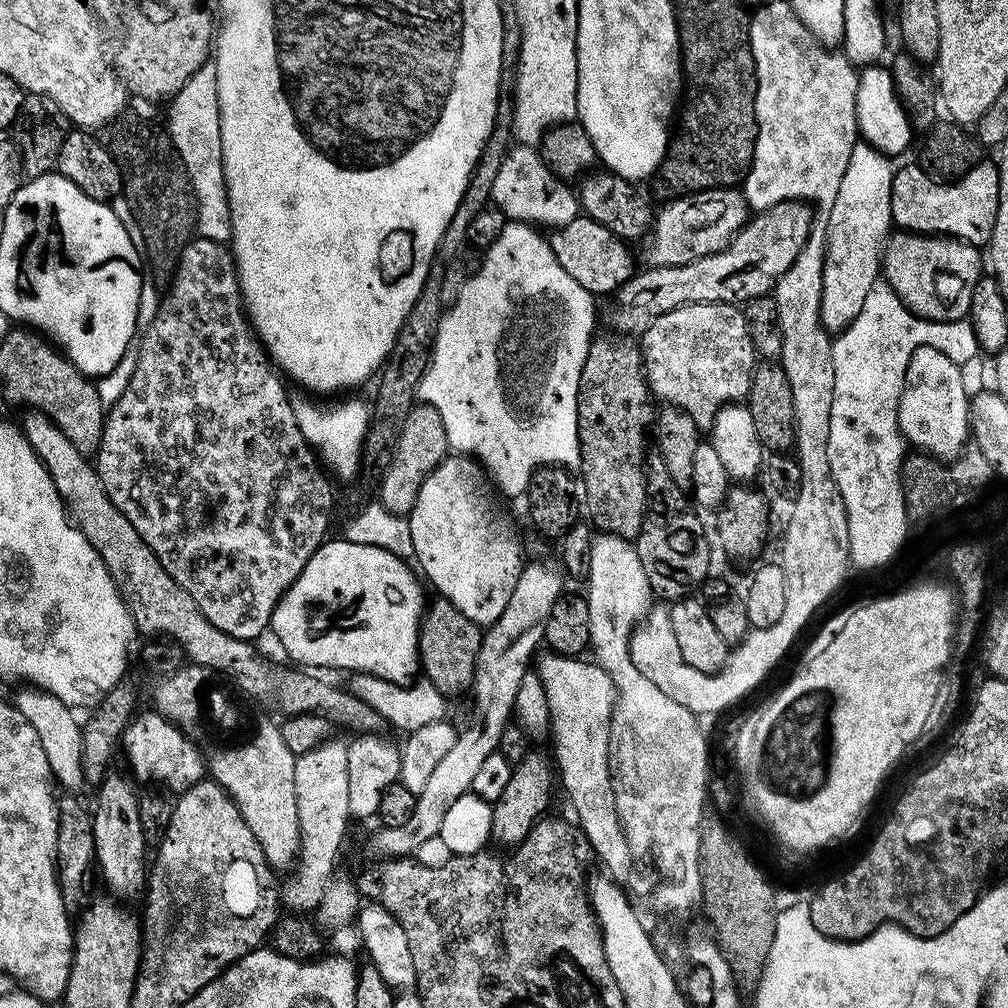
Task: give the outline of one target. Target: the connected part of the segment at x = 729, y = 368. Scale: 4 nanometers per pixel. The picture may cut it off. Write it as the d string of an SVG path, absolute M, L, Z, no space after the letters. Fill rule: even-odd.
M687 304L664 312L639 337L648 390L657 401L688 412L700 430L711 429L714 418L725 404L743 401L750 390L758 357L746 326L743 311L734 304Z

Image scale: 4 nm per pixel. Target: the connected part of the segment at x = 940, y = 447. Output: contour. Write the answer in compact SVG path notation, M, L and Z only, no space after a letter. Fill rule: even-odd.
M943 347L916 348L908 363L904 379L904 393L898 406L898 426L909 445L917 444L921 453L935 456L945 462L951 461L964 451L970 440L970 392L964 389L961 365Z

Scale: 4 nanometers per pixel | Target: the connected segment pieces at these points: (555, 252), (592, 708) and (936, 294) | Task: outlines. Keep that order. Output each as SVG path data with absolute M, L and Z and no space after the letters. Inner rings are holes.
M579 214L572 222L551 234L553 236L549 235L547 241L552 258L562 270L566 270L566 274L570 274L570 278L574 278L574 282L578 282L578 286L592 293L593 297L601 298L607 292L615 293L634 275L632 252L628 249L631 247L588 215Z
M547 654L540 660L538 675L546 690L550 737L556 747L555 767L564 764L568 772L584 772L580 784L572 784L572 792L580 796L583 804L601 807L602 794L610 788L608 779L608 721L614 696L604 669L595 662L587 664L584 658Z
M896 230L889 235L884 245L882 276L896 291L902 303L923 320L963 320L970 310L970 298L974 286L982 275L980 252L981 249L977 245L964 238Z

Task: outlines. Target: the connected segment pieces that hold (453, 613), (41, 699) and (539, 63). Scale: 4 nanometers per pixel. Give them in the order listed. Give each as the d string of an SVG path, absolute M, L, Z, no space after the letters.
M443 598L429 603L420 622L420 647L418 664L426 680L433 684L445 698L466 693L473 687L476 659L482 646L484 632L481 625L470 622L454 602Z
M28 690L20 692L14 697L17 710L24 715L26 722L38 730L38 742L42 742L42 750L46 753L46 762L50 762L50 770L55 783L66 788L64 790L78 790L84 784L84 753L81 721L76 721L76 716L71 707L63 704L56 696L43 690Z
M552 22L552 44L544 42L544 38L538 36L538 32L534 32L534 26L528 28L526 36L528 50L520 50L513 98L512 135L521 145L539 145L548 129L556 124L577 119L576 31L570 30L570 26L572 26L570 22L562 22L562 26Z

